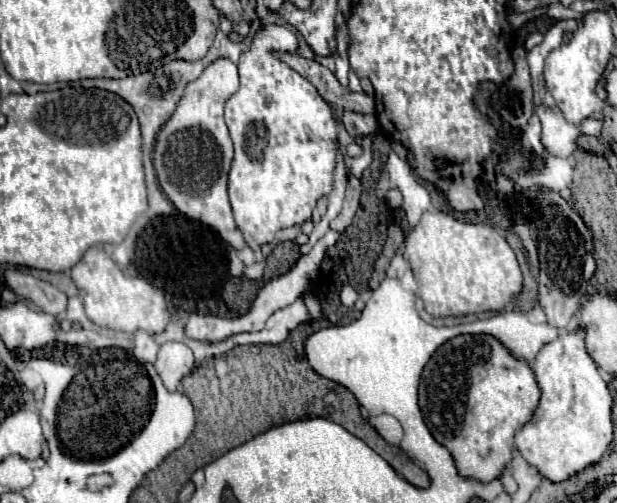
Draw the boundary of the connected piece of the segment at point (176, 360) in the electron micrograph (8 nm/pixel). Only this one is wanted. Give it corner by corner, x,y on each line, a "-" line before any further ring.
167,342
161,346
155,362
155,370
169,392
179,390
183,376
187,376
193,368
195,368
195,358
185,344

